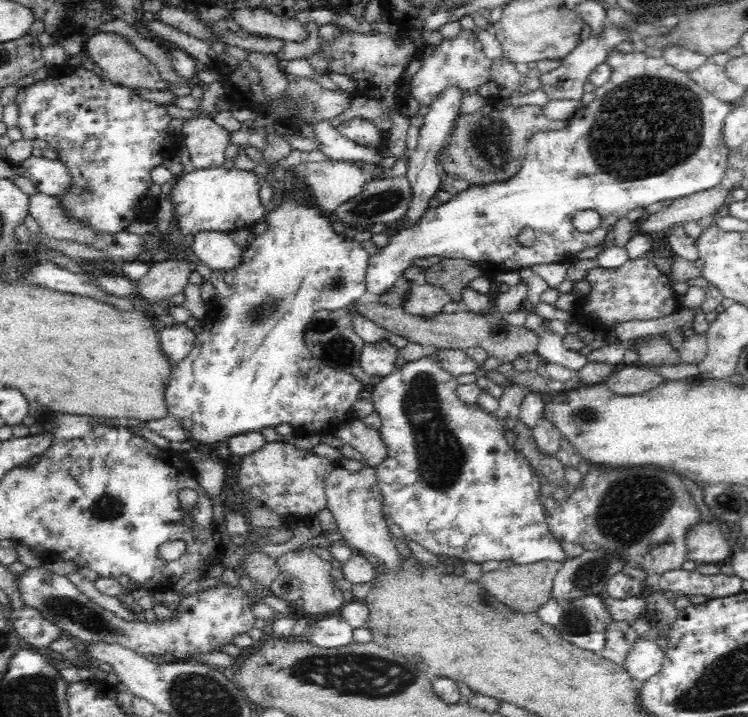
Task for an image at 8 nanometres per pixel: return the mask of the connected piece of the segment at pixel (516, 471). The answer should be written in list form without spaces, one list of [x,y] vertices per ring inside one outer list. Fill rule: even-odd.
[[[428,352],[424,358],[416,360],[416,362],[408,362],[402,368],[394,370],[390,376],[382,378],[380,384],[376,384],[374,392],[372,392],[372,402],[374,402],[374,412],[380,414],[382,418],[382,428],[380,434],[384,438],[384,444],[388,448],[386,458],[376,466],[376,476],[384,494],[384,504],[386,504],[386,516],[390,516],[390,520],[394,520],[400,530],[404,532],[406,538],[418,542],[420,546],[424,546],[428,552],[440,556],[450,556],[450,558],[460,558],[464,564],[466,562],[488,562],[488,560],[514,560],[514,564],[520,566],[532,566],[536,562],[544,562],[544,560],[556,560],[556,562],[564,562],[566,554],[562,550],[562,542],[550,532],[548,528],[548,518],[544,514],[544,508],[540,504],[540,486],[542,486],[542,478],[538,474],[532,474],[532,468],[528,466],[528,462],[524,460],[524,456],[520,456],[518,452],[514,452],[514,448],[508,446],[504,434],[506,428],[502,426],[502,422],[494,416],[494,414],[486,414],[480,408],[470,408],[468,402],[462,402],[456,394],[458,388],[458,378],[450,376],[434,358],[432,352]]]

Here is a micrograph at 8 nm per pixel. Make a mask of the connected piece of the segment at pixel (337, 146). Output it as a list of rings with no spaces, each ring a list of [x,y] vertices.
[[[320,120],[314,126],[316,126],[314,132],[316,132],[318,150],[322,150],[332,162],[364,160],[364,162],[378,164],[384,158],[384,154],[378,148],[366,148],[354,140],[344,138],[344,134],[340,134],[334,128],[334,122],[330,122],[330,120]]]

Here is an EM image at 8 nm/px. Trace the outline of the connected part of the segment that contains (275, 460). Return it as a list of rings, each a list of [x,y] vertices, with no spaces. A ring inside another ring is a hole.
[[[268,442],[256,454],[242,458],[236,480],[240,482],[238,488],[250,490],[248,494],[262,500],[276,514],[304,518],[306,514],[316,514],[318,510],[328,506],[326,478],[336,468],[338,464],[330,462],[328,458],[316,456],[312,450],[296,450],[294,442]]]

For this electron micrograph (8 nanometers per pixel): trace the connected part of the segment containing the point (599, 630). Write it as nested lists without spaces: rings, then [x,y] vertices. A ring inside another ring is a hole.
[[[588,594],[588,596],[580,596],[580,598],[572,598],[572,600],[550,598],[538,612],[528,612],[528,614],[536,614],[542,624],[548,624],[552,628],[552,632],[558,632],[558,634],[546,634],[548,642],[566,640],[568,644],[574,644],[580,650],[590,650],[594,654],[600,654],[604,650],[604,646],[608,644],[606,632],[608,632],[608,626],[614,622],[612,614],[606,608],[604,594],[602,596]]]

